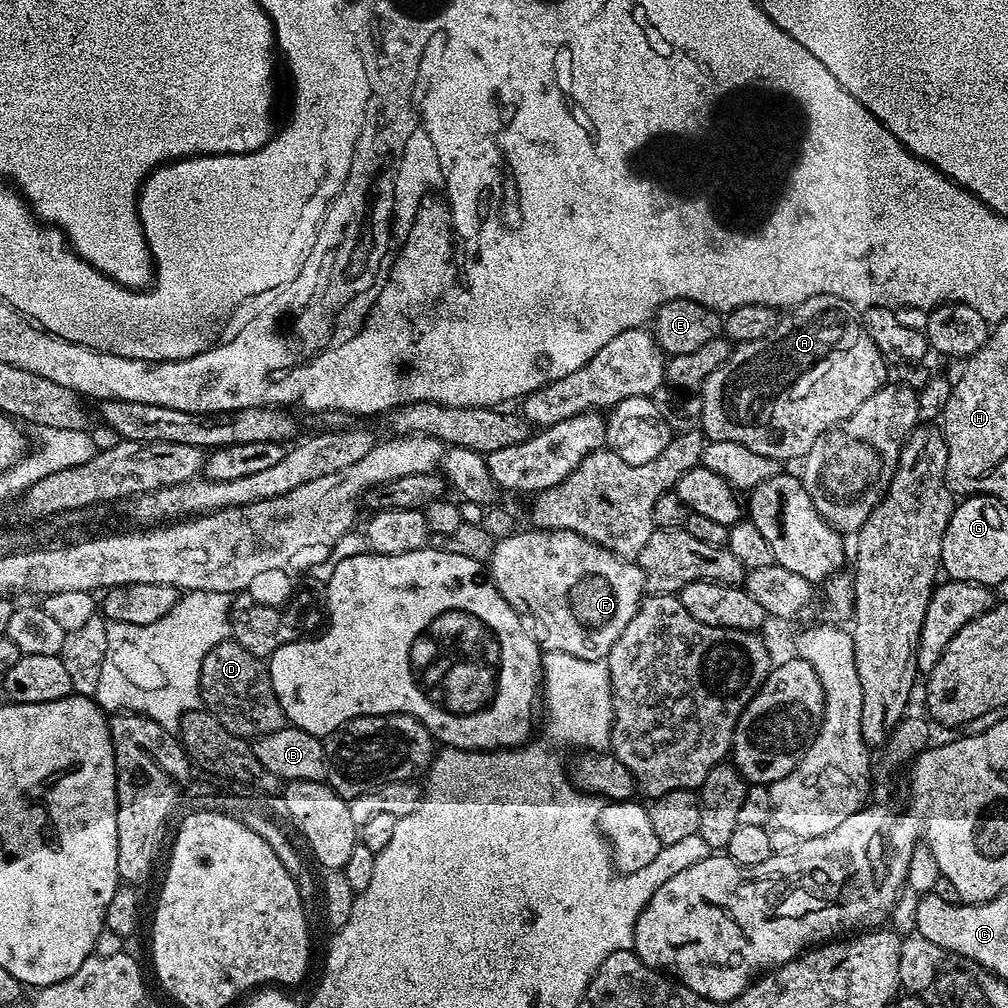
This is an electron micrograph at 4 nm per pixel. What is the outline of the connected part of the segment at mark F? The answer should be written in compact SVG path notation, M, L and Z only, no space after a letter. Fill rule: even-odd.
M517 530L510 538L496 541L490 561L492 585L500 591L506 602L516 606L521 600L528 607L529 614L536 619L536 624L540 627L539 643L547 651L561 652L574 658L586 658L590 662L603 661L614 642L622 638L622 630L626 630L630 618L634 618L645 595L644 574L639 563L616 556L573 532L527 531Z

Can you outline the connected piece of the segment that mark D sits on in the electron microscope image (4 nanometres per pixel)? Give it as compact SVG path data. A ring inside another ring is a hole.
M231 638L214 646L214 650L202 658L200 698L203 707L214 718L218 718L223 728L249 742L255 741L257 736L274 734L274 730L286 724L267 663Z

